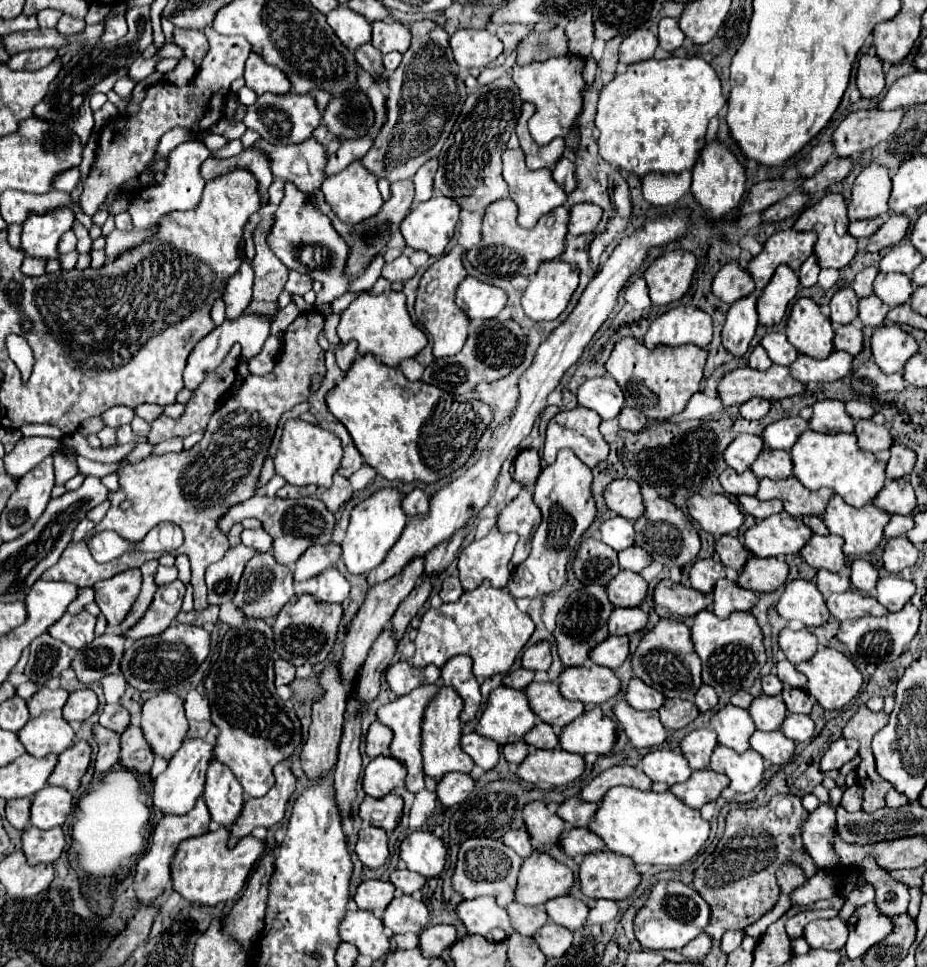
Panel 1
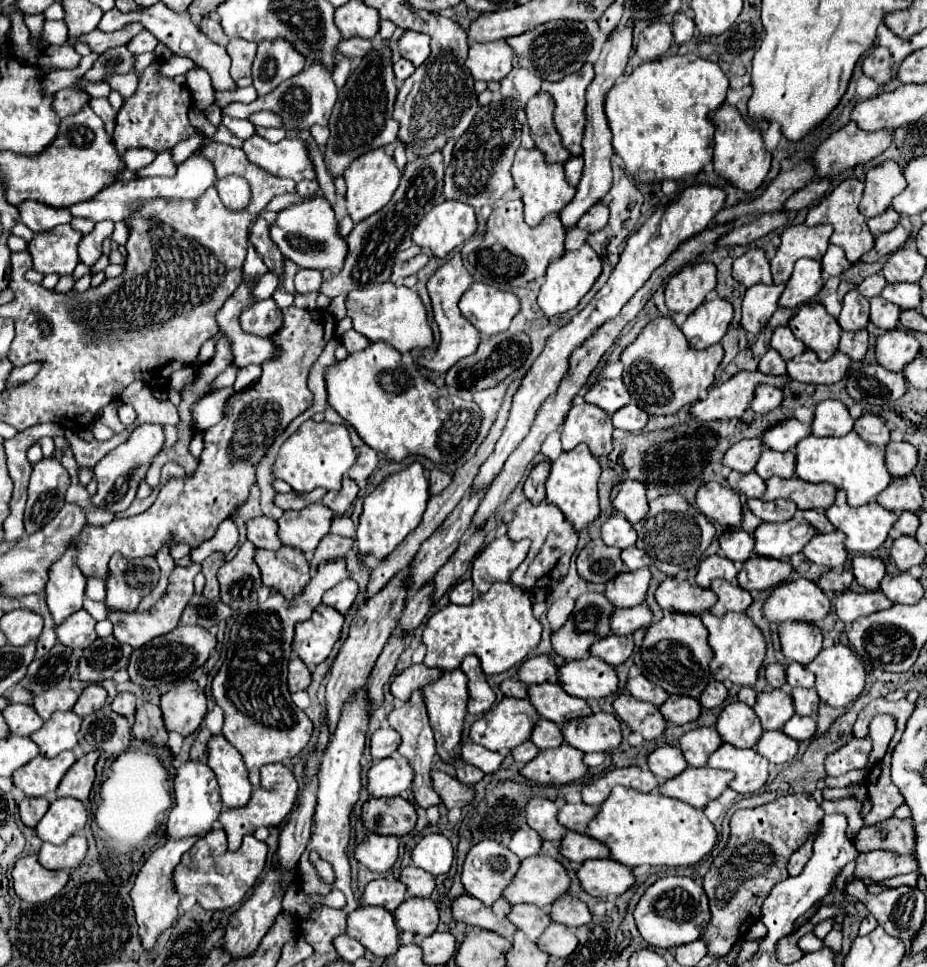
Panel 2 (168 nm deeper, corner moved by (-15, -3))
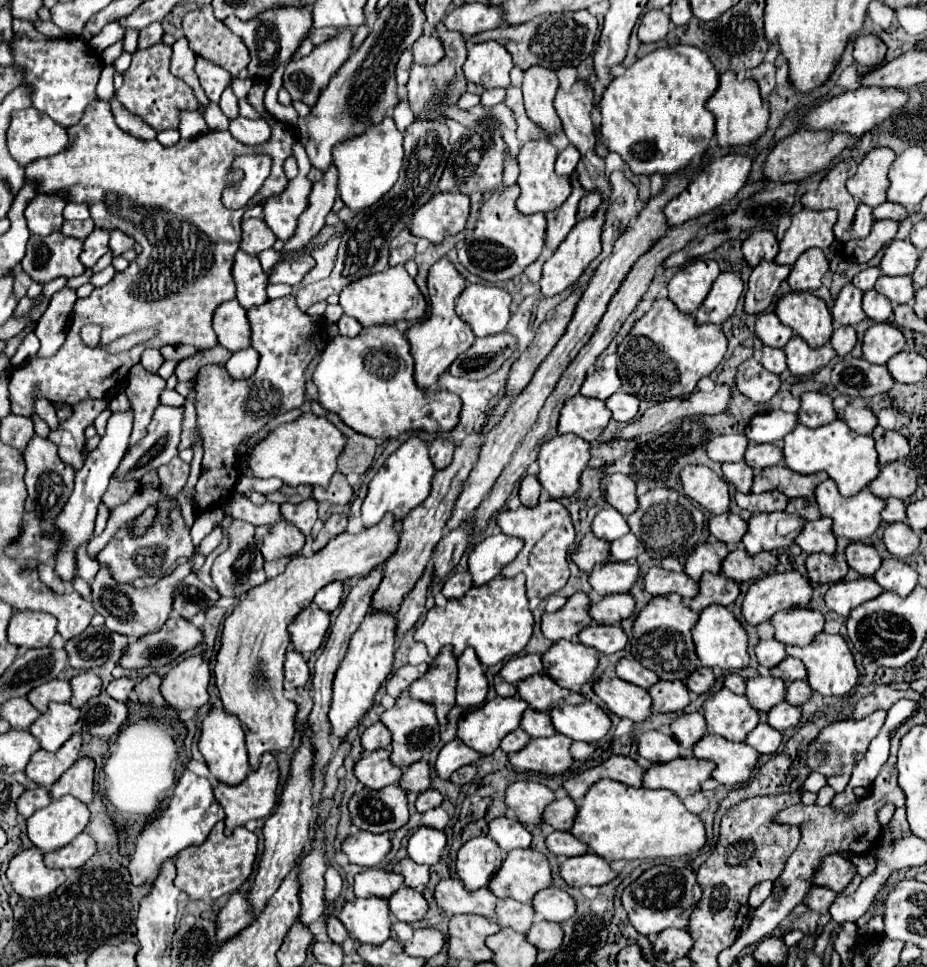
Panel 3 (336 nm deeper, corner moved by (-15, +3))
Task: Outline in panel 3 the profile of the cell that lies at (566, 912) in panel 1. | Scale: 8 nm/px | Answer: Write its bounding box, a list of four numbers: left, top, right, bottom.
[532,886,576,922]

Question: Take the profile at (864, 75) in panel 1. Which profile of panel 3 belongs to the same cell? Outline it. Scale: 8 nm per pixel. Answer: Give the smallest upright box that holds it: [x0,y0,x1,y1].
[854,36,886,68]

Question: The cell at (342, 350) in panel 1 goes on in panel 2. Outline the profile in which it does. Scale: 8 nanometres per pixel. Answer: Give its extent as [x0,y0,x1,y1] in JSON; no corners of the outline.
[342,330,370,352]

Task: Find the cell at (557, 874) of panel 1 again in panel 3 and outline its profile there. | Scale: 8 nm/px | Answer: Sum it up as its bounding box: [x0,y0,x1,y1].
[488,850,552,902]

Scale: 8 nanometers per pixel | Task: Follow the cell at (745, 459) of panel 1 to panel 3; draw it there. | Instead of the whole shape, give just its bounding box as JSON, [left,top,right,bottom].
[708,434,748,462]

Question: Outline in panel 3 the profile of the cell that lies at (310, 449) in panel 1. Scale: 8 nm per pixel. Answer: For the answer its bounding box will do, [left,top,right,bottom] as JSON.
[250,412,346,486]

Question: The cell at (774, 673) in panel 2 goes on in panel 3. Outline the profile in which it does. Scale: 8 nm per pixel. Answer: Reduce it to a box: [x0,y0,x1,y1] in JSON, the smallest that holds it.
[756,640,788,670]

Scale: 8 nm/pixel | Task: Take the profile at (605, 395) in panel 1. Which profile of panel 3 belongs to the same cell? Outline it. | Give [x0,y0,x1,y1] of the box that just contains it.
[580,368,622,400]

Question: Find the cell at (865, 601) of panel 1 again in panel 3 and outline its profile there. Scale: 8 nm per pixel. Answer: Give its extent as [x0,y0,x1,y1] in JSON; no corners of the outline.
[824,578,884,616]

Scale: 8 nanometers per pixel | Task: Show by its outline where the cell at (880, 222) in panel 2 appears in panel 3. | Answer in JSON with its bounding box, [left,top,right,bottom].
[872,202,908,222]

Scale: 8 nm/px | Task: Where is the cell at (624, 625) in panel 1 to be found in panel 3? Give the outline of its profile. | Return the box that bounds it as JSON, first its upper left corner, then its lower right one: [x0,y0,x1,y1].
[592,596,634,624]

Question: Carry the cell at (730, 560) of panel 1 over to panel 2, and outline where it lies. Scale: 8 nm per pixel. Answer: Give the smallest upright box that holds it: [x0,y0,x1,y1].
[718,528,754,564]

